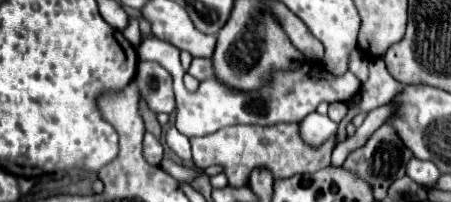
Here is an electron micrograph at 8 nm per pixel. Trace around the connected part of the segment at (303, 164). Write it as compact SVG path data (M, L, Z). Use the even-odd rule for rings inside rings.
M272 124L272 128L232 126L202 138L190 138L190 144L194 164L200 170L212 164L220 164L224 166L224 174L228 176L230 186L246 186L250 172L258 166L270 168L274 178L290 178L294 174L310 174L318 172L320 168L326 168L330 164L330 154L336 146L336 134L322 142L322 146L314 148L300 138L298 124Z

